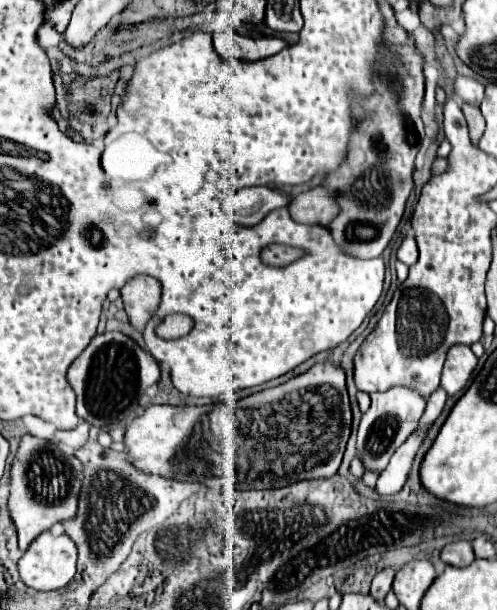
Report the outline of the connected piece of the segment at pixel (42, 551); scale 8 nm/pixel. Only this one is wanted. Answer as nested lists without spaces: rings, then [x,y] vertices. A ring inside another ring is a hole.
[[[44,532],[30,544],[26,554],[20,558],[18,570],[22,582],[34,590],[48,592],[48,590],[64,588],[76,574],[76,546],[66,534],[54,536],[50,532]]]

